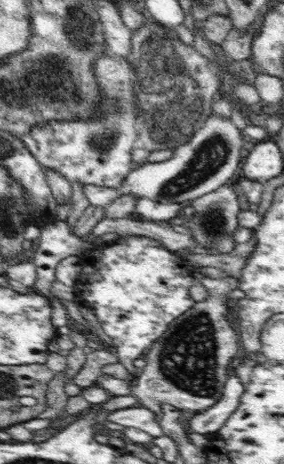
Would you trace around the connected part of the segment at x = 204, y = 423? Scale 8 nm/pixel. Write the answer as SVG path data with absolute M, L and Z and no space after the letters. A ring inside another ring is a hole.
M231 372L224 383L218 402L204 409L204 412L194 413L194 416L190 417L188 426L192 433L210 436L220 430L236 412L243 392L243 381Z

